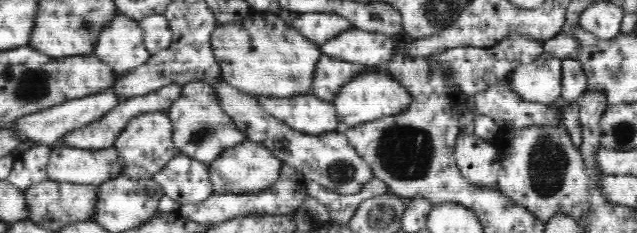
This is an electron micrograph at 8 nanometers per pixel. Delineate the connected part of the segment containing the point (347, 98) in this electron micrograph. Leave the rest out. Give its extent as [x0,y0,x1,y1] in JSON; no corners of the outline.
[331,67,412,133]

